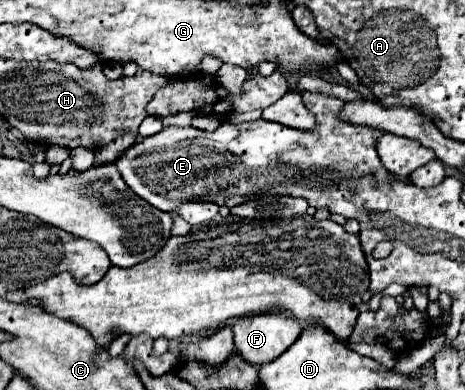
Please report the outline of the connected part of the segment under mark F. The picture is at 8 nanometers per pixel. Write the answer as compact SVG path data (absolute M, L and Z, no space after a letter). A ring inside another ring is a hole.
M262 314L262 316L246 316L236 320L232 330L234 330L236 352L242 356L242 360L260 366L284 354L300 336L302 326L292 316L286 316L286 314Z

